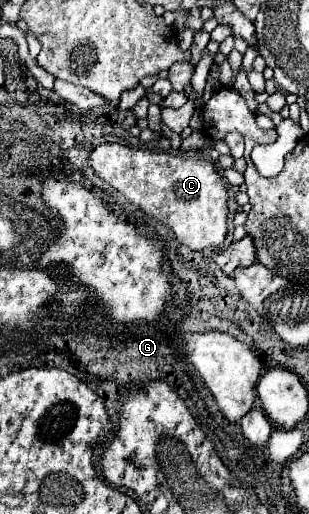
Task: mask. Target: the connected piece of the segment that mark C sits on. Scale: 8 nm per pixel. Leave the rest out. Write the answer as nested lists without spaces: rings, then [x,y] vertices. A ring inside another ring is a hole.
[[[103,143],[89,155],[95,173],[145,213],[167,221],[179,243],[193,251],[221,247],[227,235],[227,189],[213,163],[203,157],[177,157],[147,149]]]

